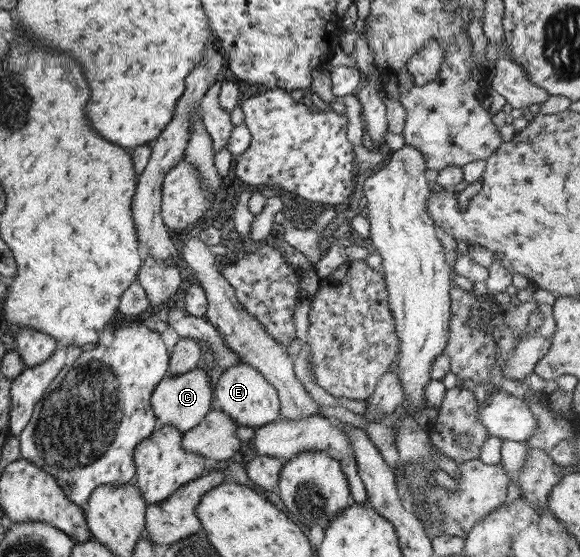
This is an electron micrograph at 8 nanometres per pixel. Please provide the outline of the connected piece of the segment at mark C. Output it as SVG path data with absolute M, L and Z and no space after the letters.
M196 367L185 374L162 378L155 385L150 396L153 416L161 422L162 426L177 427L181 434L201 422L201 419L210 412L209 403L211 402L213 402L211 383L207 381L205 372Z

